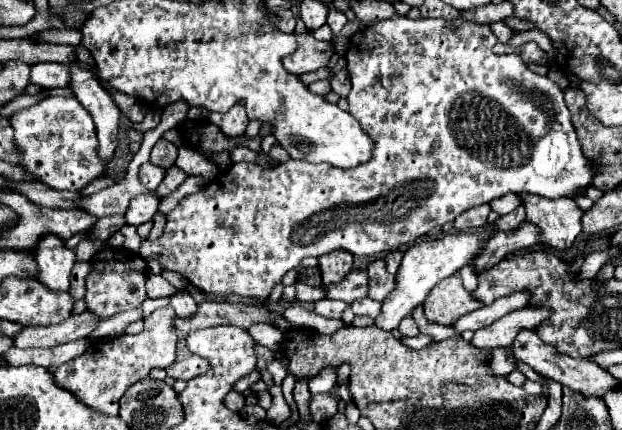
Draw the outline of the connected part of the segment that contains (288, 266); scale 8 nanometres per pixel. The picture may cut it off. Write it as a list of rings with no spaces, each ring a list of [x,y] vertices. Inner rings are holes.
[[[392,16],[388,20],[376,22],[374,26],[368,26],[364,30],[358,30],[350,38],[350,48],[346,50],[346,62],[348,62],[348,74],[352,82],[352,90],[348,94],[348,112],[360,122],[362,130],[368,132],[374,138],[374,156],[372,160],[352,168],[352,170],[340,170],[330,164],[312,164],[306,160],[288,160],[284,164],[278,164],[274,168],[262,168],[260,164],[248,164],[238,162],[232,164],[228,170],[212,178],[202,190],[186,196],[168,216],[166,216],[166,228],[164,234],[148,242],[144,240],[140,246],[140,256],[146,260],[158,260],[166,270],[182,274],[190,284],[200,288],[202,292],[210,292],[216,296],[254,296],[260,300],[266,300],[272,286],[282,280],[282,276],[298,268],[302,258],[306,256],[322,256],[332,250],[348,250],[356,256],[372,256],[380,252],[390,252],[394,248],[400,248],[404,244],[412,244],[416,238],[428,234],[436,226],[444,226],[446,222],[452,222],[458,218],[464,210],[486,204],[506,192],[528,192],[538,194],[544,198],[560,198],[560,196],[572,196],[578,188],[592,184],[592,162],[586,160],[582,154],[582,148],[578,144],[574,126],[570,122],[570,112],[564,104],[564,94],[558,88],[556,82],[552,82],[548,76],[534,74],[516,54],[494,54],[492,44],[496,44],[496,36],[490,32],[486,24],[476,24],[464,18],[456,20],[436,20],[436,18],[424,18],[424,20],[410,20],[408,16]]]

